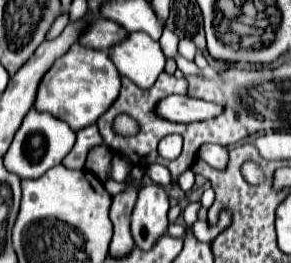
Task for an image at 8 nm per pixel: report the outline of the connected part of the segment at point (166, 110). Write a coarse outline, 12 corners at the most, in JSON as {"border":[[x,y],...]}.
{"border":[[169,95],[155,113],[167,121],[193,123],[223,109],[189,95]]}

